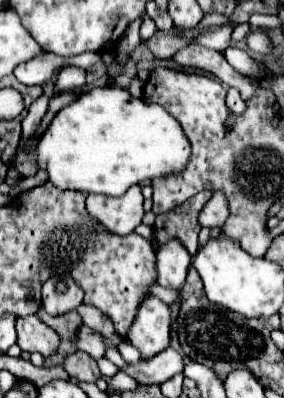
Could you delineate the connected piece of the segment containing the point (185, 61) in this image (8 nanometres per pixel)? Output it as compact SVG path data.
M187 45L187 47L179 49L171 57L171 61L175 61L175 65L179 65L179 67L193 67L193 69L201 69L201 71L215 75L225 85L237 87L241 91L243 99L249 99L251 93L255 93L255 89L259 87L257 81L251 81L249 77L235 71L219 51L211 51L201 45Z

